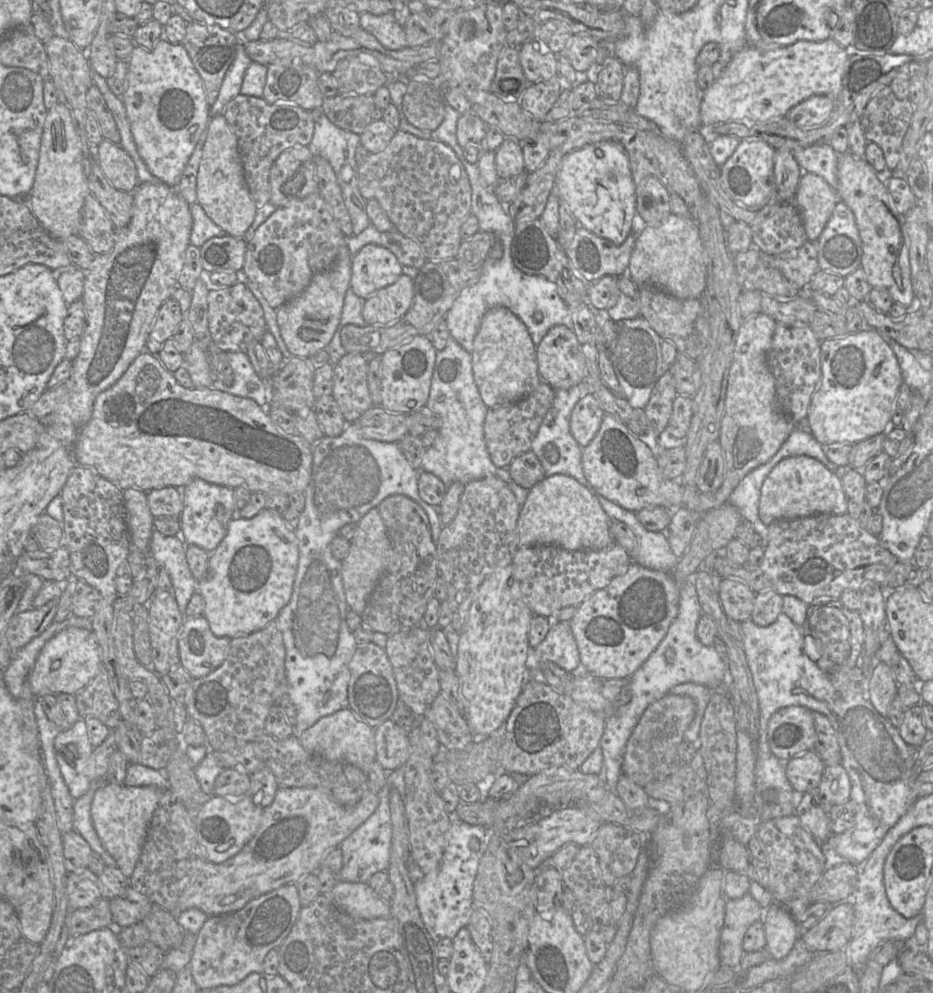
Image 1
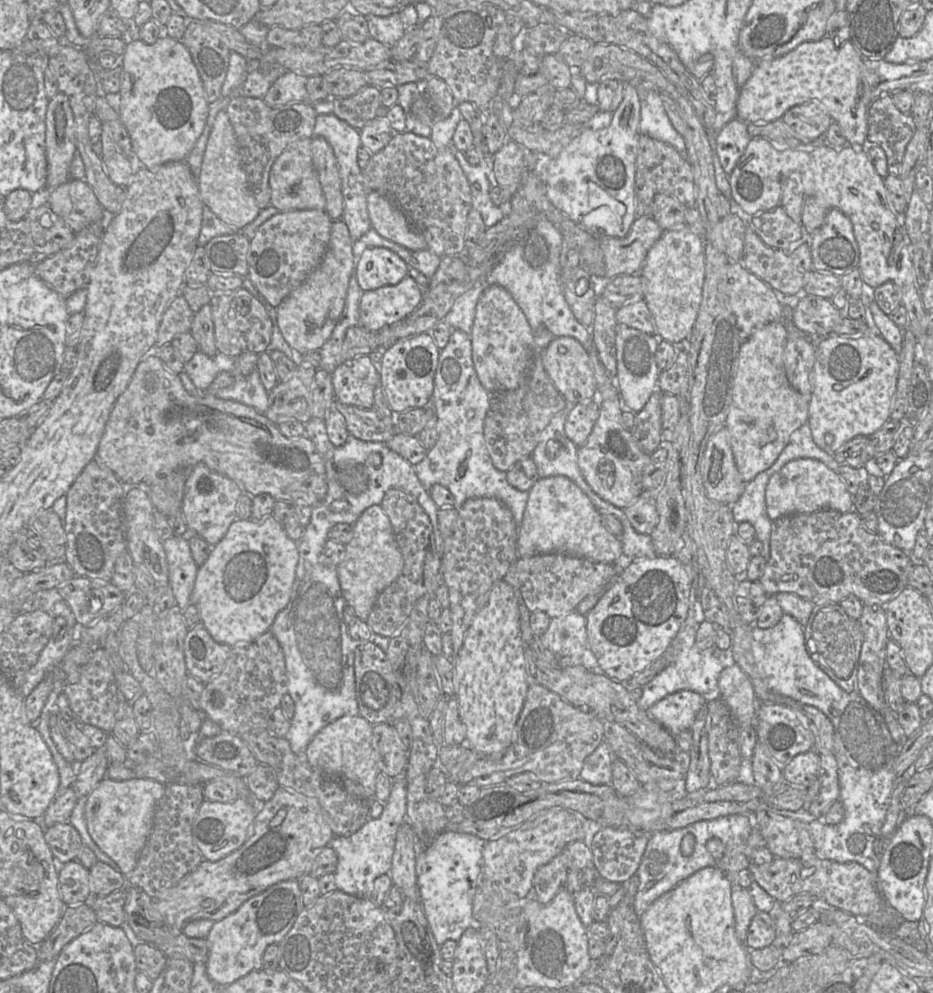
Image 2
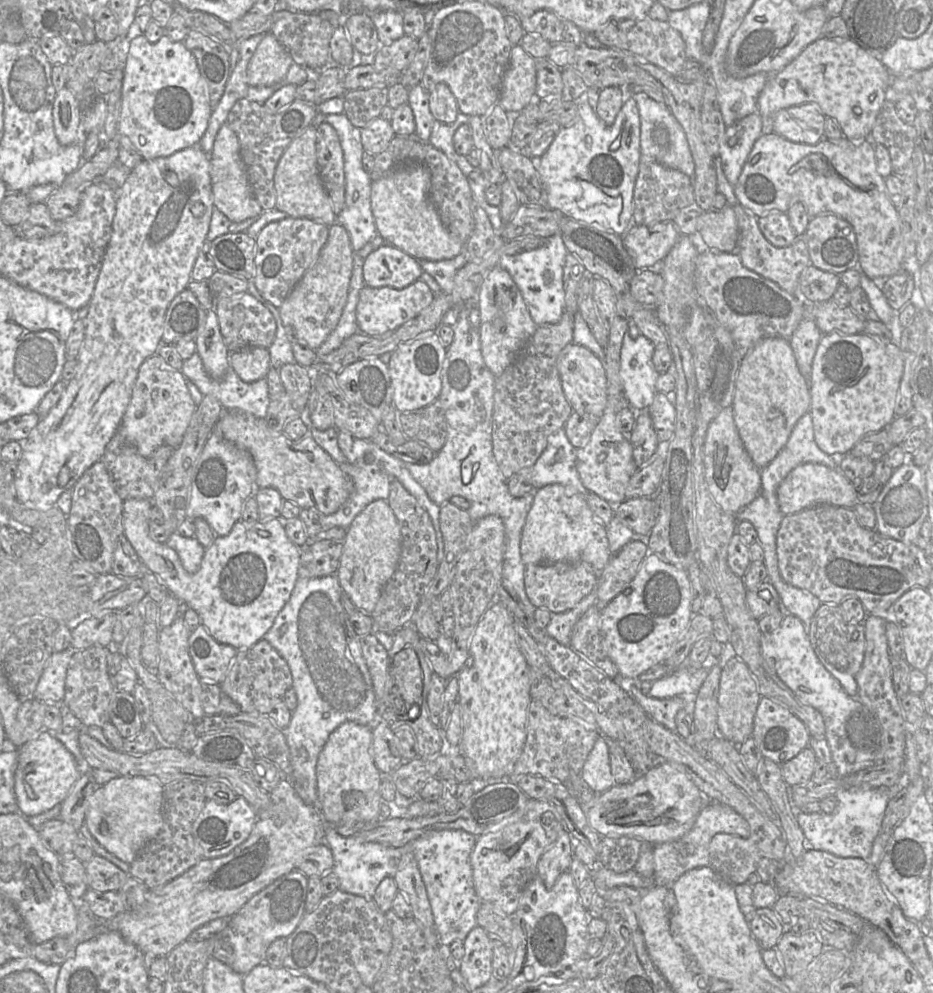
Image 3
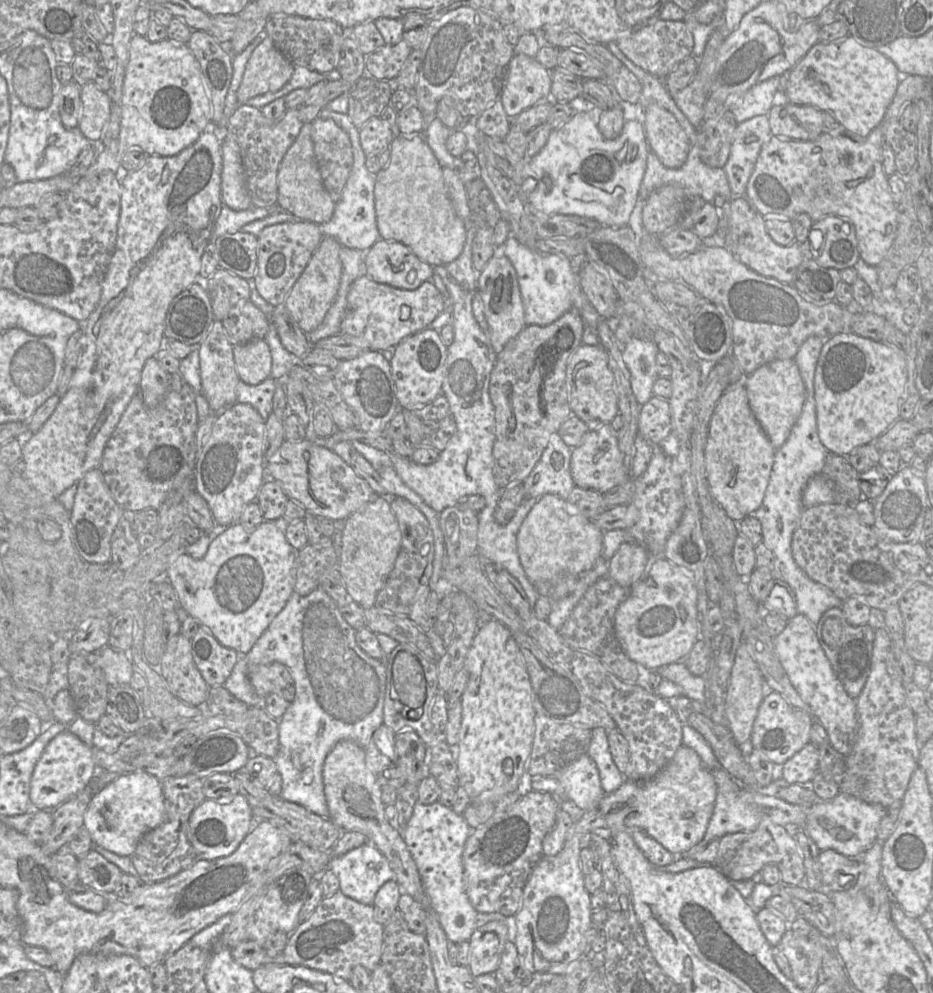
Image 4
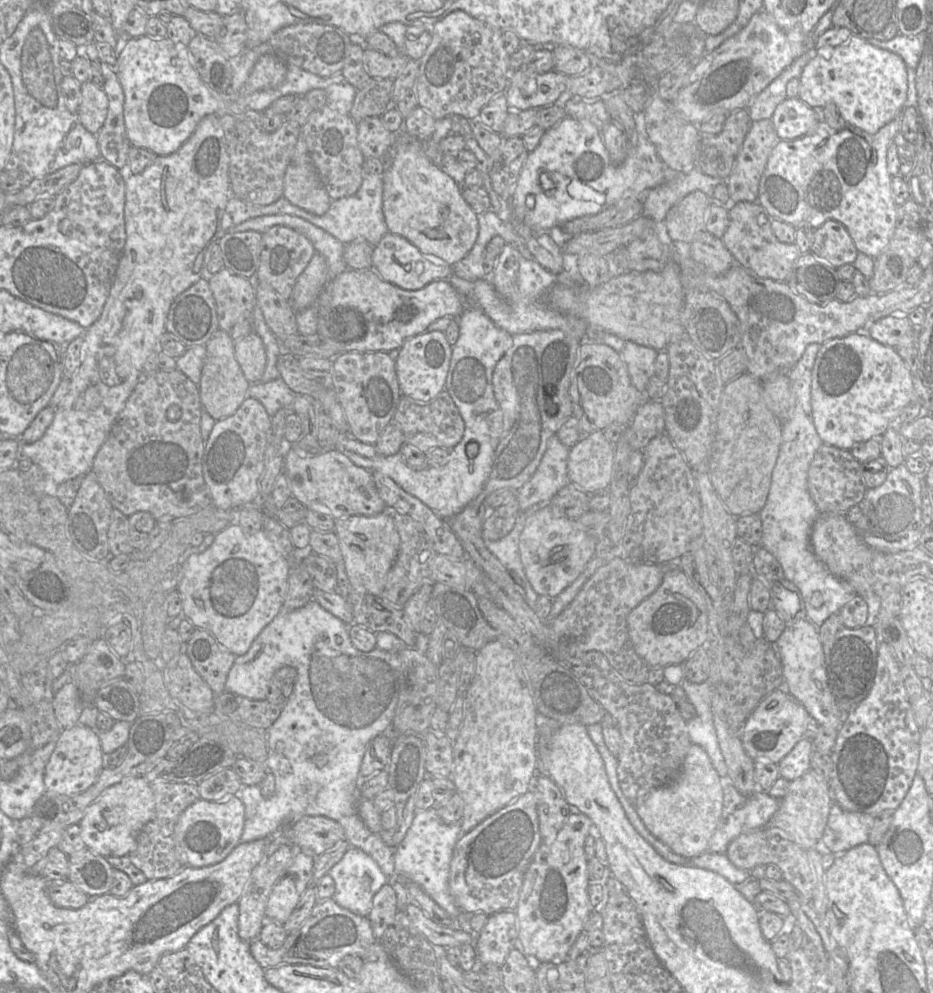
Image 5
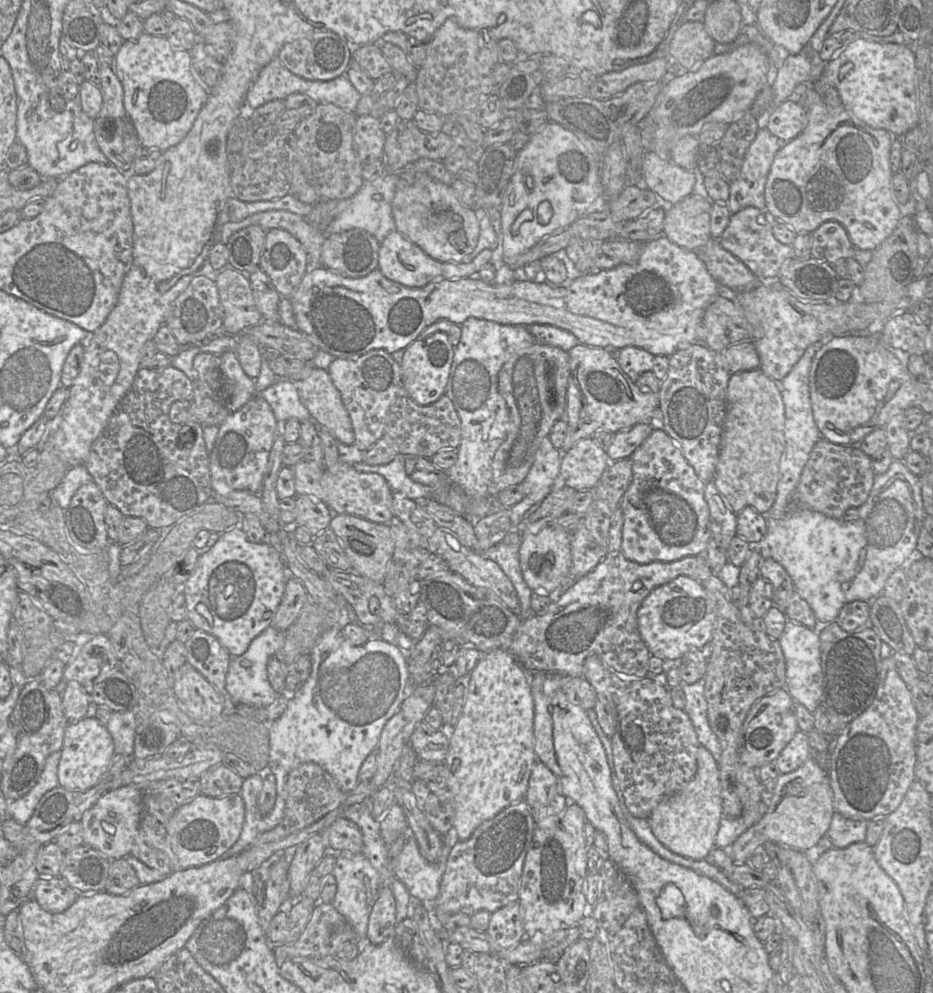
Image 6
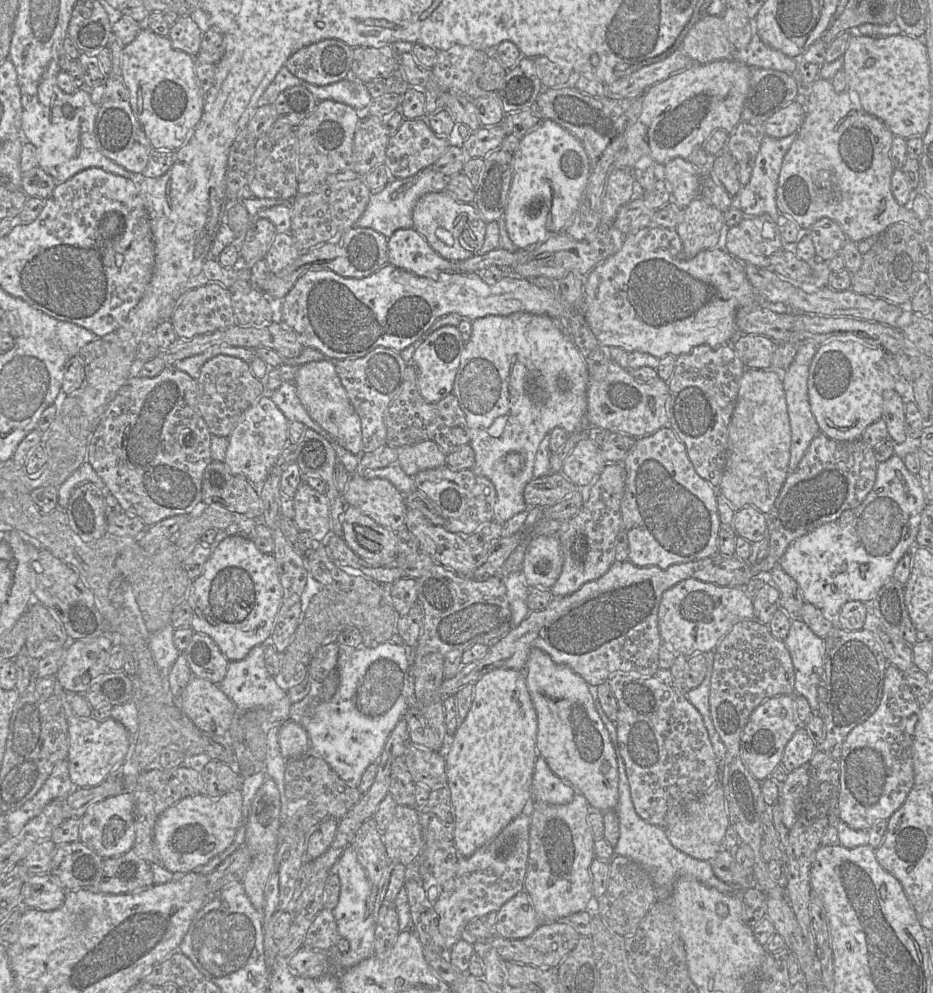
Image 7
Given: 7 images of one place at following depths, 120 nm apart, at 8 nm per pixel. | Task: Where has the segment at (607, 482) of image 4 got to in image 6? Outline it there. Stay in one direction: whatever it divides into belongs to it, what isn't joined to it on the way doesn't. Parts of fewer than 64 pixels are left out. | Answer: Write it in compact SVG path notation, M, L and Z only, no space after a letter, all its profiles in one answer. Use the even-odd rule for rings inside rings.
M585 438L562 455L561 477L566 486L576 491L591 490L610 462L613 461L594 438Z

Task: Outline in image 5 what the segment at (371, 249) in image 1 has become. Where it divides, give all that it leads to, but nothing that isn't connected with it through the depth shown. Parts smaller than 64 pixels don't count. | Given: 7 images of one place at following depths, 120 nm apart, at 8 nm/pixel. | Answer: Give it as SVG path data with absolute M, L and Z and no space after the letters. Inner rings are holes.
M388 232L376 246L372 254L372 268L386 282L403 290L419 290L433 281L448 279L452 275L452 265L435 256L424 255L404 237Z

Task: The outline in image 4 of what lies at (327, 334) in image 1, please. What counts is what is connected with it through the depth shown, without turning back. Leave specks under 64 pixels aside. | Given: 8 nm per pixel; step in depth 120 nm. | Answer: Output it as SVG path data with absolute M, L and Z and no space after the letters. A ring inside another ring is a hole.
M324 236L284 301L283 307L304 333L314 331L322 323L335 300L342 274L341 247L335 238Z

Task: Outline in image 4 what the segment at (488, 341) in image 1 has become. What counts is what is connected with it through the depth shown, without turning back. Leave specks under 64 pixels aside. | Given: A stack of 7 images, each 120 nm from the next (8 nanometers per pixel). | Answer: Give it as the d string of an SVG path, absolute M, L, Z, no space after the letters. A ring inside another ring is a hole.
M505 255L493 256L479 272L477 292L483 300L488 334L492 347L498 355L505 345L526 327L517 274L511 261Z

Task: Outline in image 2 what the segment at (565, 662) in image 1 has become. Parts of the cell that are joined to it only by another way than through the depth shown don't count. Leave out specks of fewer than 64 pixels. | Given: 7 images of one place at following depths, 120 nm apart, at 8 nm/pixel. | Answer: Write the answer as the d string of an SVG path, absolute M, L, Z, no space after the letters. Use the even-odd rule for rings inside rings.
M576 610L552 618L541 642L556 656L570 657L573 665L582 665L596 675L606 675L589 648L586 624L586 616Z

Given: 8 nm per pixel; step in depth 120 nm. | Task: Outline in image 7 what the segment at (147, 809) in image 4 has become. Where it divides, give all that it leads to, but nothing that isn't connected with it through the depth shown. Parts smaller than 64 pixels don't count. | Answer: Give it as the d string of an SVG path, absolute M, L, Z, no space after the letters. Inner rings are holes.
M122 791L90 806L81 818L79 841L103 859L120 856L131 850L135 841L132 792Z

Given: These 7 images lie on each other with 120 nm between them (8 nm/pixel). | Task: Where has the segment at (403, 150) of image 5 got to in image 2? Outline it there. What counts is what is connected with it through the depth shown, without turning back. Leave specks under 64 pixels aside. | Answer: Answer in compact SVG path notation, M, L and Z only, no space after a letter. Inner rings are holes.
M369 191L367 210L371 226L382 237L411 250L427 249L422 234L411 226L406 215L386 197L376 191Z

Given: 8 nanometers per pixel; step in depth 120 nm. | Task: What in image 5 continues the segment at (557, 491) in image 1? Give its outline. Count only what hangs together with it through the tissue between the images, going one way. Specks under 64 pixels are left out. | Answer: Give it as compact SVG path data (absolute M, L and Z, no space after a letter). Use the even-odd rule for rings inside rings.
M549 505L528 517L519 537L519 554L533 590L555 598L584 571L595 556L597 541L579 529L576 520L557 516Z

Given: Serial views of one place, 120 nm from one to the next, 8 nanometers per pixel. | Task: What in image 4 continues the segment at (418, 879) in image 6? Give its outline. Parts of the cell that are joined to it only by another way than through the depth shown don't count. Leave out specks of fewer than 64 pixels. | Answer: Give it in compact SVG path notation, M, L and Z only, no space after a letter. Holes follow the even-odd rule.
M417 801L409 822L400 831L431 900L431 908L448 940L457 945L469 941L480 926L480 914L469 902L465 891L462 858L465 842L473 830L462 815L456 814L439 801L430 805ZM458 917L463 918L462 925L456 922Z

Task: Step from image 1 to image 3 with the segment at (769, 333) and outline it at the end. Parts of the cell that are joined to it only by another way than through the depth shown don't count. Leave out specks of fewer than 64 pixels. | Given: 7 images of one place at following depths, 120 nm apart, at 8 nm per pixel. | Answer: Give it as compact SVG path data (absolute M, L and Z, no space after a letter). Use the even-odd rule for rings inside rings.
M779 337L760 340L741 361L732 404L736 428L755 466L763 469L777 456L796 423L810 411L810 403L809 379L800 373L790 341Z

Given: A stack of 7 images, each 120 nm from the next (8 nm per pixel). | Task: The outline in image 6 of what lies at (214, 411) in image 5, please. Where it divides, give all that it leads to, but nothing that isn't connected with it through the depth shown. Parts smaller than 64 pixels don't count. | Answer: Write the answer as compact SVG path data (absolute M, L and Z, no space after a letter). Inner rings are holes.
M235 351L224 352L220 360L225 383L225 404L230 412L235 412L256 395L256 383L243 370Z

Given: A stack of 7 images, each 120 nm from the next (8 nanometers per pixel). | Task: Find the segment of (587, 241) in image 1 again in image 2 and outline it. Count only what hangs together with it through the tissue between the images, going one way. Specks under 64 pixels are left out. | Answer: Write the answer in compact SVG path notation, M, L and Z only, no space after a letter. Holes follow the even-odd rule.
M637 216L625 237L598 236L605 263L605 275L599 277L639 274L648 251L663 232L652 217Z

